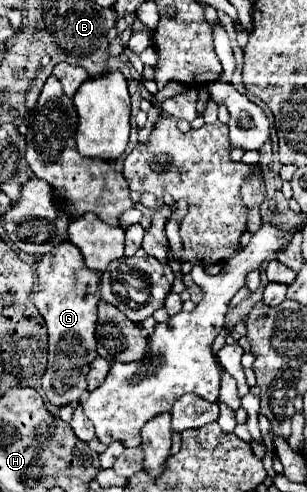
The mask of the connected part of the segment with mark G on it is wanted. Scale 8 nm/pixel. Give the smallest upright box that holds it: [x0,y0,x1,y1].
[33,242,99,406]

